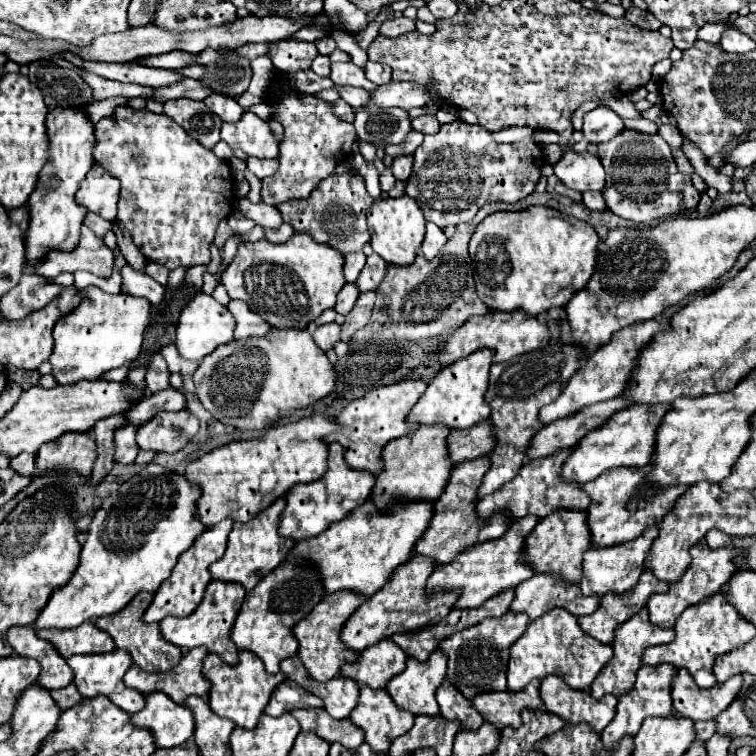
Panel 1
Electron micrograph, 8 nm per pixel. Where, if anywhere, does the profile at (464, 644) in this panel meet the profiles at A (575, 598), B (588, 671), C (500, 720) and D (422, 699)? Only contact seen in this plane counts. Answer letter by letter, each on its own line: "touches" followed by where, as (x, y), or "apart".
A: touches (521, 612)
B: touches (509, 654)
C: touches (488, 692)
D: touches (446, 663)

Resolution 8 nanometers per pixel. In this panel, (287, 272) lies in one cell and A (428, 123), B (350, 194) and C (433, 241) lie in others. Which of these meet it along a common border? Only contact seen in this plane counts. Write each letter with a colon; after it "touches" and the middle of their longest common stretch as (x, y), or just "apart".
A: apart
B: touches (320, 242)
C: apart

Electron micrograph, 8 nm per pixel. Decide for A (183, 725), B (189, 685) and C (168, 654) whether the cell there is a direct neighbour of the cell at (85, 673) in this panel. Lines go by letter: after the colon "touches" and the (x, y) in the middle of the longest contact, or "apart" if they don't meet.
A: touches (141, 708)
B: touches (129, 686)
C: touches (127, 651)

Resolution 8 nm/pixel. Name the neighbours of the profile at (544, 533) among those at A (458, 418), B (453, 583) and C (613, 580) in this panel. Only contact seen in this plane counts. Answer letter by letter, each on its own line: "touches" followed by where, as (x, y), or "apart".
A: apart
B: touches (522, 549)
C: touches (581, 564)

